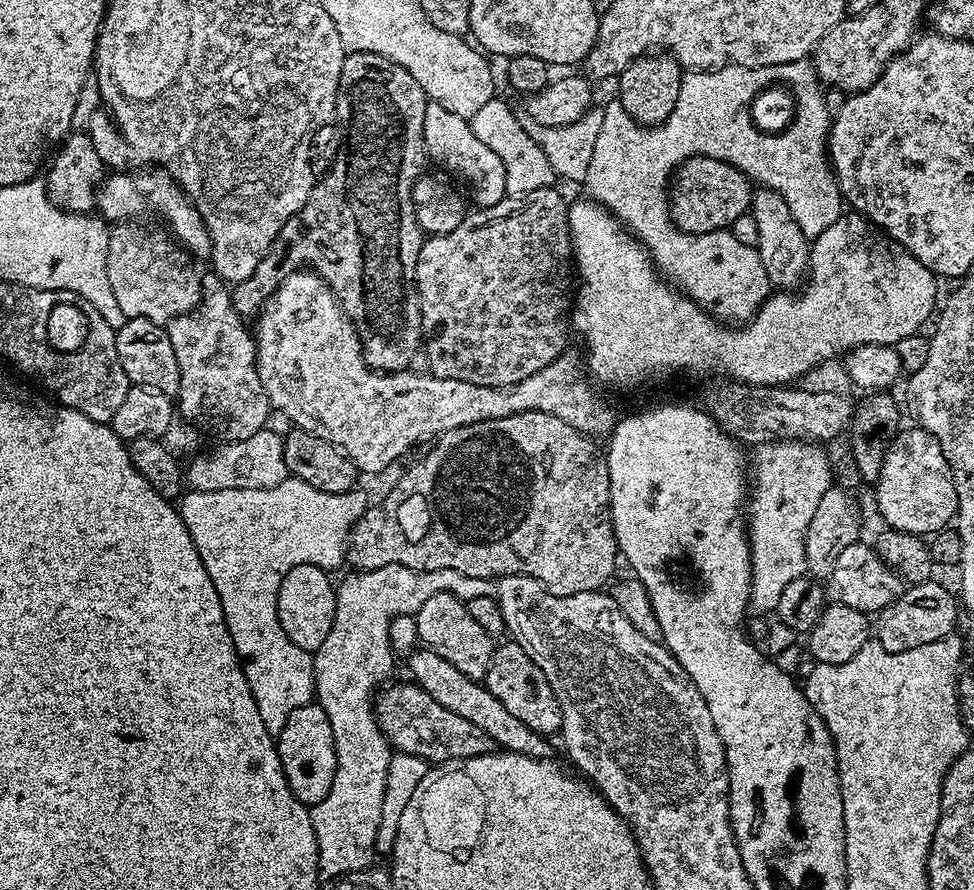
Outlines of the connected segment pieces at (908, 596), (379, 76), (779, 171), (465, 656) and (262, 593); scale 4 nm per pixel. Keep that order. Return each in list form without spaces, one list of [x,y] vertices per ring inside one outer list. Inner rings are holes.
[[[935,579],[927,580],[925,584],[913,584],[911,586],[905,587],[904,591],[900,593],[900,597],[894,602],[890,602],[885,606],[885,608],[878,613],[874,620],[874,636],[875,639],[880,641],[880,645],[886,650],[891,652],[901,652],[902,650],[914,650],[914,646],[926,646],[926,642],[938,642],[938,638],[946,638],[947,636],[953,635],[957,631],[956,629],[956,604],[958,608],[958,600],[955,595],[952,596],[943,588],[942,585],[936,584]]]
[[[348,52],[345,55],[342,62],[340,98],[338,101],[338,120],[348,124],[348,133],[344,136],[344,149],[337,154],[336,161],[328,168],[328,173],[325,176],[323,173],[317,179],[315,186],[312,187],[310,198],[306,198],[306,206],[302,206],[302,210],[291,216],[286,222],[286,226],[282,226],[282,230],[276,235],[275,242],[268,247],[267,254],[262,258],[262,262],[258,264],[257,269],[254,270],[254,274],[250,274],[250,278],[246,278],[240,284],[231,285],[230,291],[234,302],[234,310],[239,316],[242,318],[249,318],[248,316],[252,316],[251,318],[259,317],[264,303],[276,293],[278,286],[282,286],[282,282],[287,276],[301,270],[311,270],[323,278],[330,286],[332,293],[339,298],[341,306],[344,307],[344,315],[351,318],[352,325],[356,328],[364,357],[371,368],[375,368],[378,372],[402,372],[411,365],[408,363],[415,356],[418,356],[421,351],[424,334],[420,299],[416,293],[416,263],[420,253],[422,233],[414,214],[412,191],[416,185],[416,179],[425,171],[426,155],[423,142],[423,118],[425,117],[428,102],[428,95],[424,93],[422,86],[418,86],[414,74],[410,74],[410,70],[398,66],[398,62],[390,62],[390,58],[382,58],[378,54],[370,54],[369,52]]]
[[[808,58],[761,68],[731,64],[711,70],[692,70],[685,75],[682,90],[678,90],[678,106],[674,106],[670,114],[672,124],[684,124],[684,132],[688,132],[688,148],[684,148],[684,152],[693,152],[695,156],[718,158],[722,162],[733,164],[753,182],[760,182],[759,180],[764,176],[764,168],[768,168],[767,183],[782,194],[802,234],[809,238],[822,234],[826,226],[834,226],[834,222],[846,208],[846,201],[840,194],[840,186],[828,158],[830,108],[828,112],[828,104],[824,101],[826,88],[819,82],[814,83],[815,80],[816,68]],[[773,86],[783,86],[792,93],[796,103],[796,112],[787,129],[770,134],[760,131],[752,123],[751,106],[759,92]]]
[[[449,592],[434,594],[434,598],[426,598],[426,602],[422,602],[415,618],[420,644],[427,651],[446,658],[450,666],[458,666],[458,670],[462,670],[462,674],[471,680],[483,681],[484,675],[490,670],[494,640],[486,634],[486,630],[482,630],[482,626],[478,626],[478,622],[474,622],[474,618],[470,618],[470,610],[465,601]]]
[[[289,478],[278,486],[259,488],[258,490],[210,490],[197,492],[188,490],[178,501],[178,511],[190,538],[218,590],[226,626],[234,642],[234,650],[240,659],[250,694],[258,702],[258,714],[262,714],[262,723],[272,737],[277,737],[286,726],[286,718],[298,710],[298,706],[313,703],[316,695],[316,675],[312,669],[313,653],[302,650],[286,638],[282,622],[278,622],[278,590],[282,578],[294,566],[313,564],[325,570],[333,570],[346,560],[348,535],[358,518],[370,507],[370,499],[364,492],[353,490],[342,494],[330,494],[326,490],[314,490],[306,482]]]

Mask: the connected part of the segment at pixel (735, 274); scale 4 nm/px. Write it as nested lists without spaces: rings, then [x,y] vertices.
[[[680,228],[675,232],[656,232],[656,244],[652,244],[648,254],[669,284],[679,288],[721,322],[751,320],[770,295],[760,249],[742,246],[742,242],[738,242],[731,231],[707,232],[701,236],[691,236]]]

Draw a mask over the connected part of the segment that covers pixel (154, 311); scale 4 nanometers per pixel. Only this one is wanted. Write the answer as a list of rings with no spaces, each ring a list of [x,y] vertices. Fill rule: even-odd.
[[[120,222],[115,225],[108,233],[108,253],[106,254],[106,274],[110,278],[110,290],[114,290],[114,298],[118,301],[118,306],[122,309],[125,318],[133,320],[134,318],[146,318],[156,324],[167,325],[168,321],[178,318],[183,312],[188,312],[194,306],[200,304],[200,293],[202,291],[202,272],[199,272],[192,263],[194,257],[167,227],[156,224],[136,224],[140,222]]]

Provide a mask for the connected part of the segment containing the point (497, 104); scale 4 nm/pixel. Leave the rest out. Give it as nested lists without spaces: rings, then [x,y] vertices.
[[[498,96],[492,97],[490,102],[486,102],[476,114],[470,117],[469,123],[474,136],[502,160],[506,172],[507,193],[520,195],[538,188],[553,187],[557,183],[558,177],[550,166],[548,158],[536,142],[530,138],[526,130],[518,124],[513,107],[510,108],[500,99],[501,97]]]

